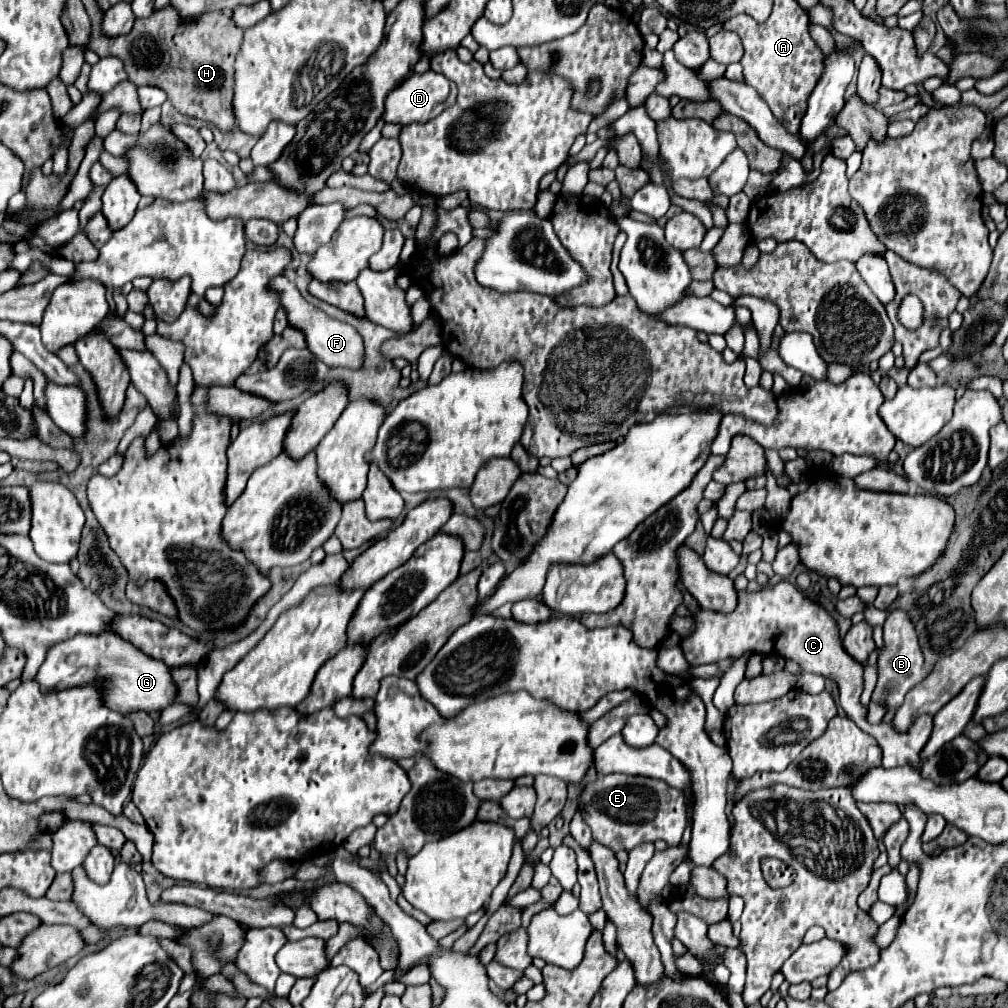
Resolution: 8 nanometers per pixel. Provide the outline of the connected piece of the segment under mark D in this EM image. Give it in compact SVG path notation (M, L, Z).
M428 69L422 75L412 73L402 85L390 91L390 95L386 97L386 111L382 117L386 123L402 123L402 125L426 123L450 107L450 103L446 103L448 95L450 95L450 81L442 77L442 73L434 73L432 69Z

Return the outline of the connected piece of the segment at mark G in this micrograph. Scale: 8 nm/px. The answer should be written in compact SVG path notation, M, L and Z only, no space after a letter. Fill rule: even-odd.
M78 633L70 641L54 645L48 651L46 661L42 663L36 681L40 683L42 691L52 691L86 685L94 677L104 679L106 705L120 713L132 711L160 713L162 709L172 705L178 697L178 687L174 687L170 667L154 657L146 657L146 653L134 649L130 641L122 641L122 637L116 637L116 633L100 633L100 635Z

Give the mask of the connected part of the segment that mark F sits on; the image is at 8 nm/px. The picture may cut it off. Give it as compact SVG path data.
M276 277L270 283L270 287L280 293L280 305L288 309L288 321L290 321L290 325L298 327L306 335L308 349L320 361L324 361L328 367L344 367L344 369L352 369L352 371L360 371L364 367L364 341L362 341L360 333L352 325L336 321L336 319L330 319L320 309L316 309L314 305L306 303L302 299L302 295L298 293L296 285L290 283L286 277Z

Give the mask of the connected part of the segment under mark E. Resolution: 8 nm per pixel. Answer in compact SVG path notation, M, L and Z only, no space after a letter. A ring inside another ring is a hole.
M610 773L588 783L580 795L580 807L584 811L584 821L592 829L592 837L616 851L630 851L640 843L666 841L668 845L678 845L686 827L686 807L692 805L692 797L678 791L664 781L654 781L652 777Z

